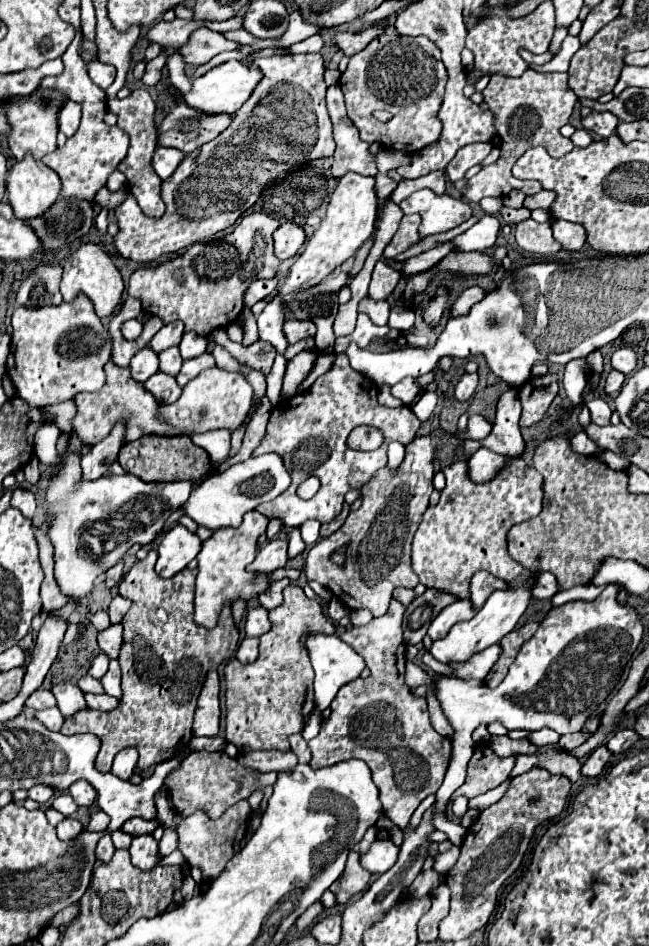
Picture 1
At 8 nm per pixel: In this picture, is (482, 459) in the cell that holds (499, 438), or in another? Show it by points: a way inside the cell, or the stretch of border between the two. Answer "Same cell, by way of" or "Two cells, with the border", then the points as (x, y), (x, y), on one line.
Two cells, with the border (471, 456), (481, 448), (486, 448), (487, 450), (492, 450), (497, 454), (504, 454), (505, 456), (516, 456), (518, 454), (521, 454)

